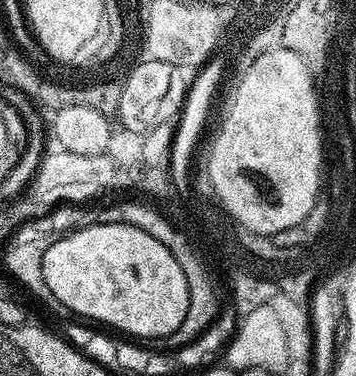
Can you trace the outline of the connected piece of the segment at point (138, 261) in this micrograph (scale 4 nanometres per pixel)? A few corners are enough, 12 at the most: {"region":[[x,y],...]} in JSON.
{"region":[[120,223],[51,247],[63,303],[153,341],[185,321],[185,273]]}

